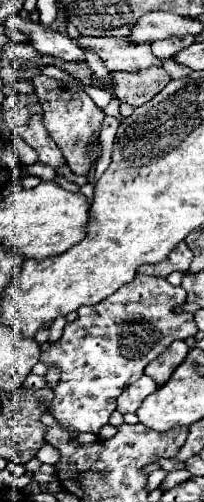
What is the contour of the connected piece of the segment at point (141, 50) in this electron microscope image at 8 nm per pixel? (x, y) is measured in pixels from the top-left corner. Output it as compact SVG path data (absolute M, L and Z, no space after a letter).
M87 38L77 42L81 48L95 50L105 66L113 72L141 72L151 66L161 66L161 60L151 54L149 44L131 44L127 38Z

